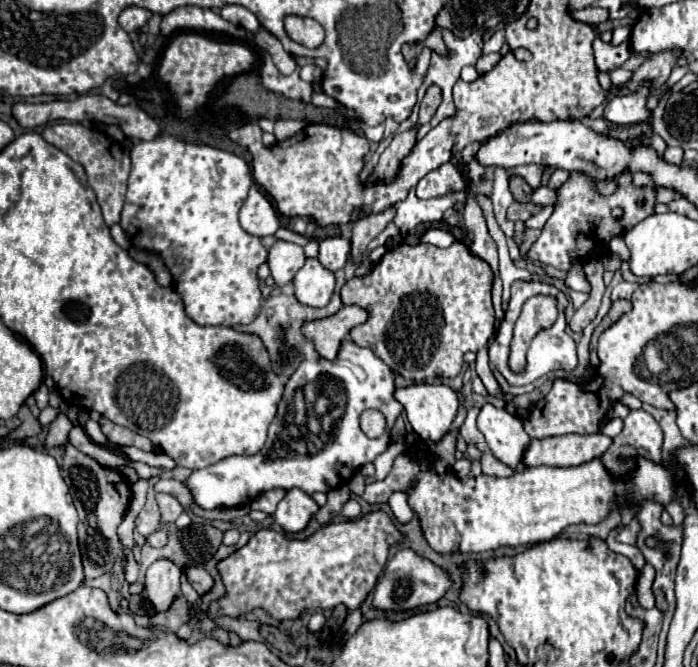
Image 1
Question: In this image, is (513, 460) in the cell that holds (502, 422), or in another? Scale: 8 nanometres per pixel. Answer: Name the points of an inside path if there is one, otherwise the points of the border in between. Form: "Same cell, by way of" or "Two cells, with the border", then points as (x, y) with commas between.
Same cell, by way of (513, 457)

